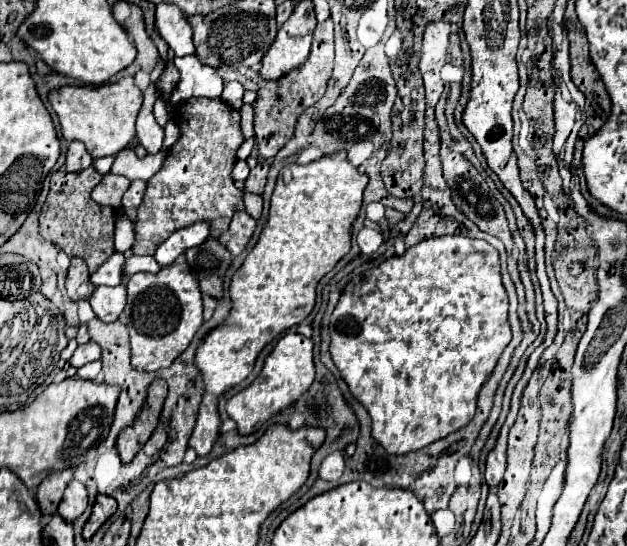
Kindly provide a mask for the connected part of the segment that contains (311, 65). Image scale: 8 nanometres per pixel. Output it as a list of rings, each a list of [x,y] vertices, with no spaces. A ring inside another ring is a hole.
[[[327,18],[325,22],[319,22],[315,28],[313,46],[307,62],[301,68],[289,72],[287,76],[281,76],[277,80],[267,80],[257,90],[257,100],[253,102],[253,110],[255,110],[253,128],[255,128],[259,154],[265,160],[273,158],[283,148],[283,144],[293,136],[293,128],[299,114],[305,108],[313,106],[325,94],[327,82],[331,78],[331,70],[333,70],[333,20]]]

